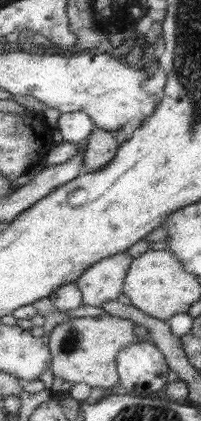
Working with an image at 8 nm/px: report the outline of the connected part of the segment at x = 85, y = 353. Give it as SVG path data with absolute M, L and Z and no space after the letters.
M110 316L80 317L69 323L58 325L51 331L50 351L54 372L52 393L68 395L77 383L85 383L91 388L101 387L104 390L113 388L119 383L118 363L116 359L124 347L141 341L134 334L134 323Z

